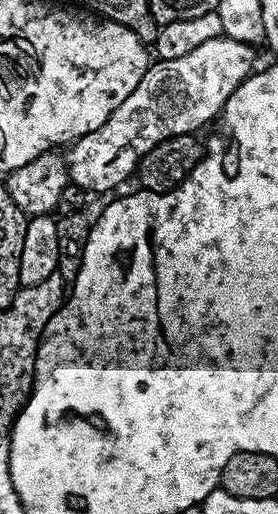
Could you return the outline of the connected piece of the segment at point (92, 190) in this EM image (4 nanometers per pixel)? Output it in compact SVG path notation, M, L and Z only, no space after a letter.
M222 36L207 40L207 44L199 44L199 48L187 52L187 56L154 61L149 70L143 72L139 88L135 88L135 92L111 112L107 124L95 128L95 132L87 132L87 136L68 147L70 183L79 185L93 196L105 194L123 185L128 178L132 179L137 165L151 148L155 148L155 144L180 134L197 134L200 126L208 127L235 88L254 73L253 50L248 42Z

